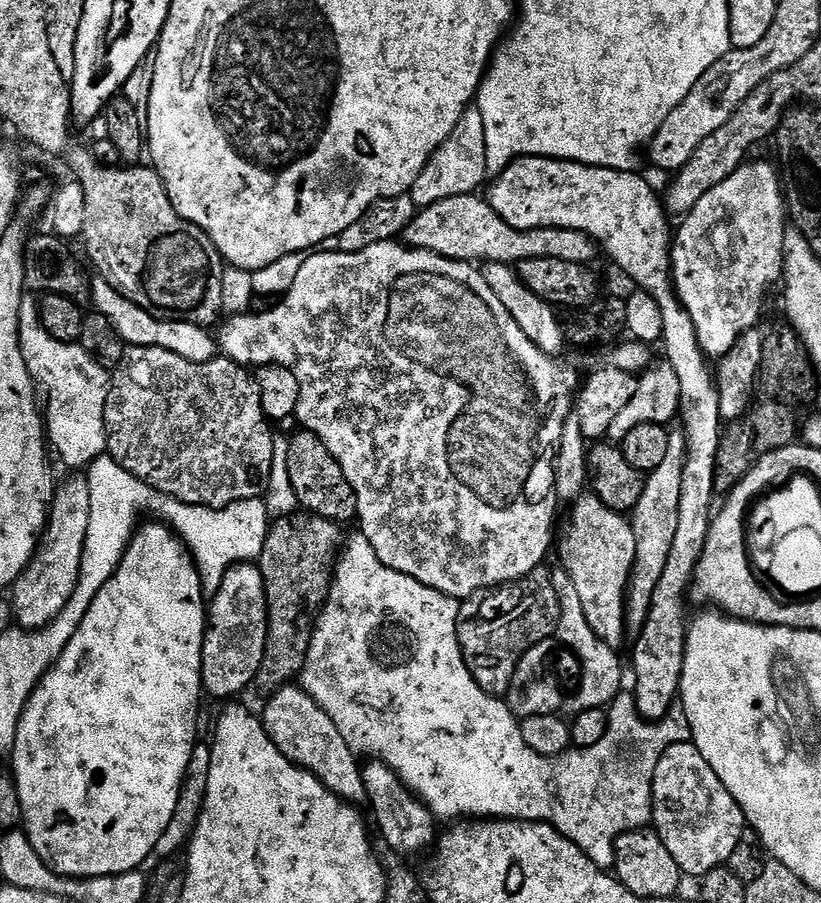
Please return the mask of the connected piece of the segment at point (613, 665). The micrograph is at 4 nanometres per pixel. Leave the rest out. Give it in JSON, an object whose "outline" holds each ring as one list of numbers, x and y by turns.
{"outline":[[562,568,551,571,552,585,559,595,560,619,558,621,558,637,568,648,576,651,576,656,580,660,580,678,576,692,571,692,565,697,563,711,570,716,575,716,588,709,607,707,617,696,621,695,622,688,622,668,620,660,616,656,616,650,611,645,600,640,590,630,589,623,586,622,586,610,582,610,577,602,578,592,576,591,568,573]]}

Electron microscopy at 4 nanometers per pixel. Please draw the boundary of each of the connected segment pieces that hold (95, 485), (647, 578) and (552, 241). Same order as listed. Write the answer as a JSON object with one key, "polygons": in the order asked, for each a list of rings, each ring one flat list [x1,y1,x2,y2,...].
{"polygons":[[[103,455,93,460,86,469,86,515,88,530,84,538,82,572,85,577,100,582,110,569,119,564,130,537,137,527,139,512,153,512,165,525,180,537,192,553,201,577,219,577,224,569,237,562,257,559,268,536,270,513,263,499,239,500,225,508,202,508,198,504,183,504,170,496,151,488,145,480,130,474,113,456]],[[669,431,666,455,658,465,658,470,647,473,642,498,638,498,638,506,630,513,630,523,636,539,636,557,632,562,632,574,628,577,628,588,624,598,624,627,632,634,638,634,643,630,646,618,650,614,654,590,662,579,662,569,666,567,666,558,670,558,674,530,678,528,678,502,681,498,682,470,687,453,688,447,683,431]],[[479,195,455,196,421,208,402,233,403,243,410,248,421,248,461,262,487,262,490,264,517,264,526,259,556,258,564,262,587,265,596,251,593,241,580,232,564,228,535,228,518,230,494,212]]]}

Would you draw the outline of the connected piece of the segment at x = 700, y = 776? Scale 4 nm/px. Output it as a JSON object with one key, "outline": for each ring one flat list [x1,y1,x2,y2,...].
{"outline":[[691,742,671,744,660,756,652,779,651,827,660,835,670,858,678,862,685,877,699,878,710,870,727,865,734,846,746,831,744,811,714,774]]}

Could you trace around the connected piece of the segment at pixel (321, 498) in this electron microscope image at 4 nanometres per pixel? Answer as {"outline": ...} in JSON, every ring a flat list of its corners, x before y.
{"outline":[[299,430,288,444,288,477,296,495,297,505,305,513,320,516,341,526,356,516,358,493,346,478,342,466,330,454,330,450,317,437,315,432]]}

